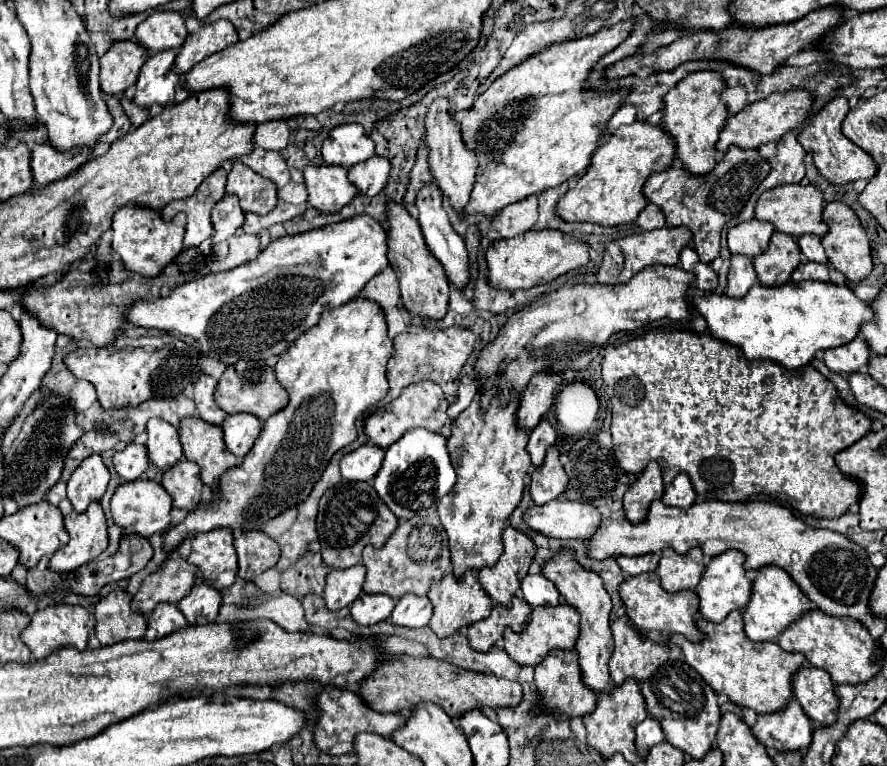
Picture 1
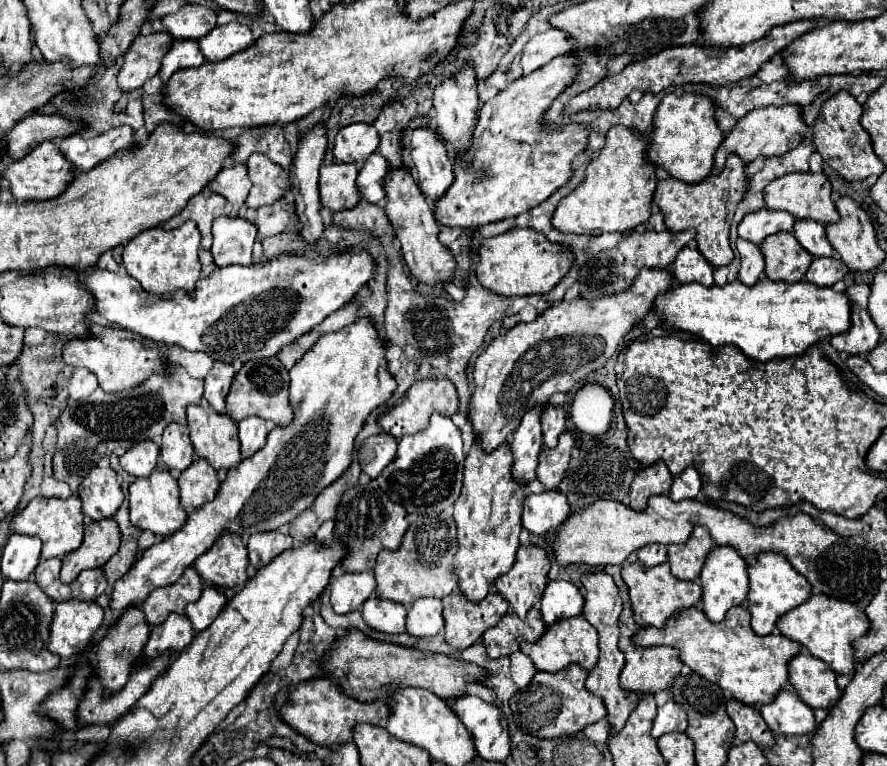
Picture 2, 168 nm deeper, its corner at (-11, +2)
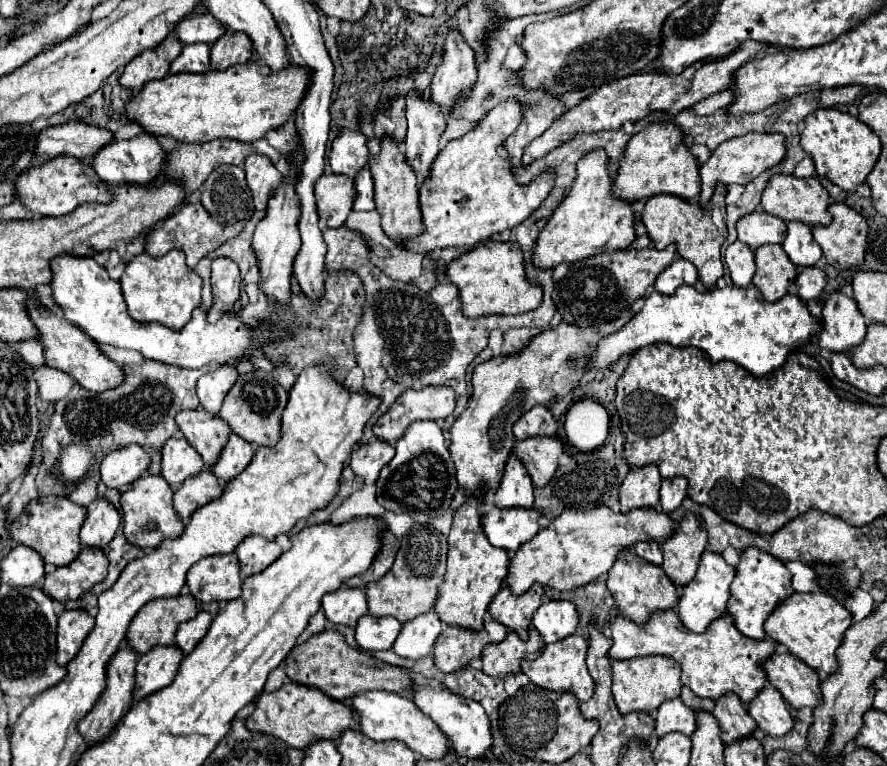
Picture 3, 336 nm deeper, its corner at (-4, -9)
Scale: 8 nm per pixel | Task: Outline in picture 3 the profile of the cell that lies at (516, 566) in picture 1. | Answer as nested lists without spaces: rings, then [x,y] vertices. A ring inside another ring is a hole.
[[[534,584],[522,596],[514,596],[508,588],[502,588],[494,596],[492,604],[488,606],[488,612],[496,622],[504,624],[512,632],[516,632],[520,636],[520,640],[526,642],[532,614],[542,604],[542,596],[544,596],[544,590],[540,584]]]

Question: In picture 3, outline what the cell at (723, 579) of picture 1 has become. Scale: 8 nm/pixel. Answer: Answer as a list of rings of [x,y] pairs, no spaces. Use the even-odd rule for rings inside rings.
[[[708,550],[702,554],[696,576],[686,586],[682,586],[682,596],[676,606],[678,616],[686,628],[690,628],[692,632],[704,632],[712,620],[726,614],[730,582],[734,580],[734,574],[736,574],[736,570],[732,566],[728,566],[720,554],[714,554]]]

